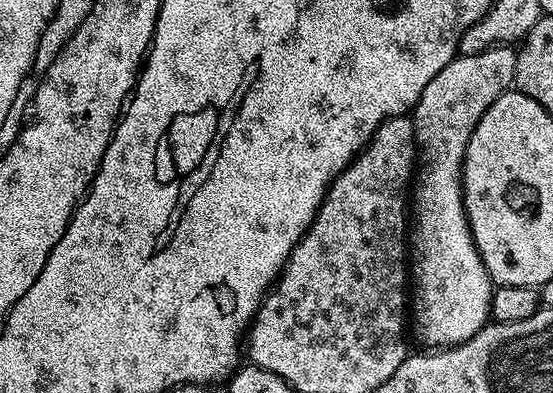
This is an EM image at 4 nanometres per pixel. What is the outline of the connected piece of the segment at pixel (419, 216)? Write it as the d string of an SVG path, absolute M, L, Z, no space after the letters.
M510 44L494 45L491 49L481 51L477 55L465 55L464 57L455 56L445 67L441 67L441 71L437 71L437 75L433 75L433 79L429 83L429 87L425 87L425 91L421 91L421 99L415 105L413 110L413 120L415 123L415 143L418 149L417 176L413 181L413 264L410 266L409 273L413 278L413 329L419 332L419 337L424 341L427 347L450 347L459 345L463 341L468 341L473 335L477 335L488 324L489 314L491 311L491 294L493 292L493 282L489 271L485 267L485 263L481 259L481 255L475 246L475 240L471 234L471 228L467 222L467 212L463 207L463 156L467 150L469 139L473 135L473 131L477 127L477 123L481 119L481 115L485 115L485 111L489 111L489 107L498 97L508 92L515 84L515 68L519 59L518 52Z

